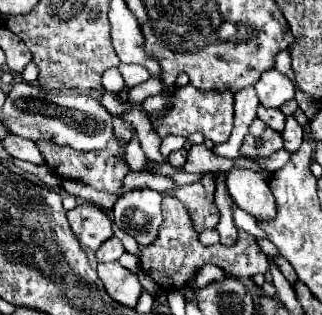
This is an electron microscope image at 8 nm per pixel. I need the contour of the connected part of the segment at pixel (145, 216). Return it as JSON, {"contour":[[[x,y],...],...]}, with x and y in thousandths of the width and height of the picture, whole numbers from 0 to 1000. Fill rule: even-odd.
{"contour":[[[404,600],[354,651],[354,708],[435,778],[466,778],[503,708],[503,619],[472,600]]]}

